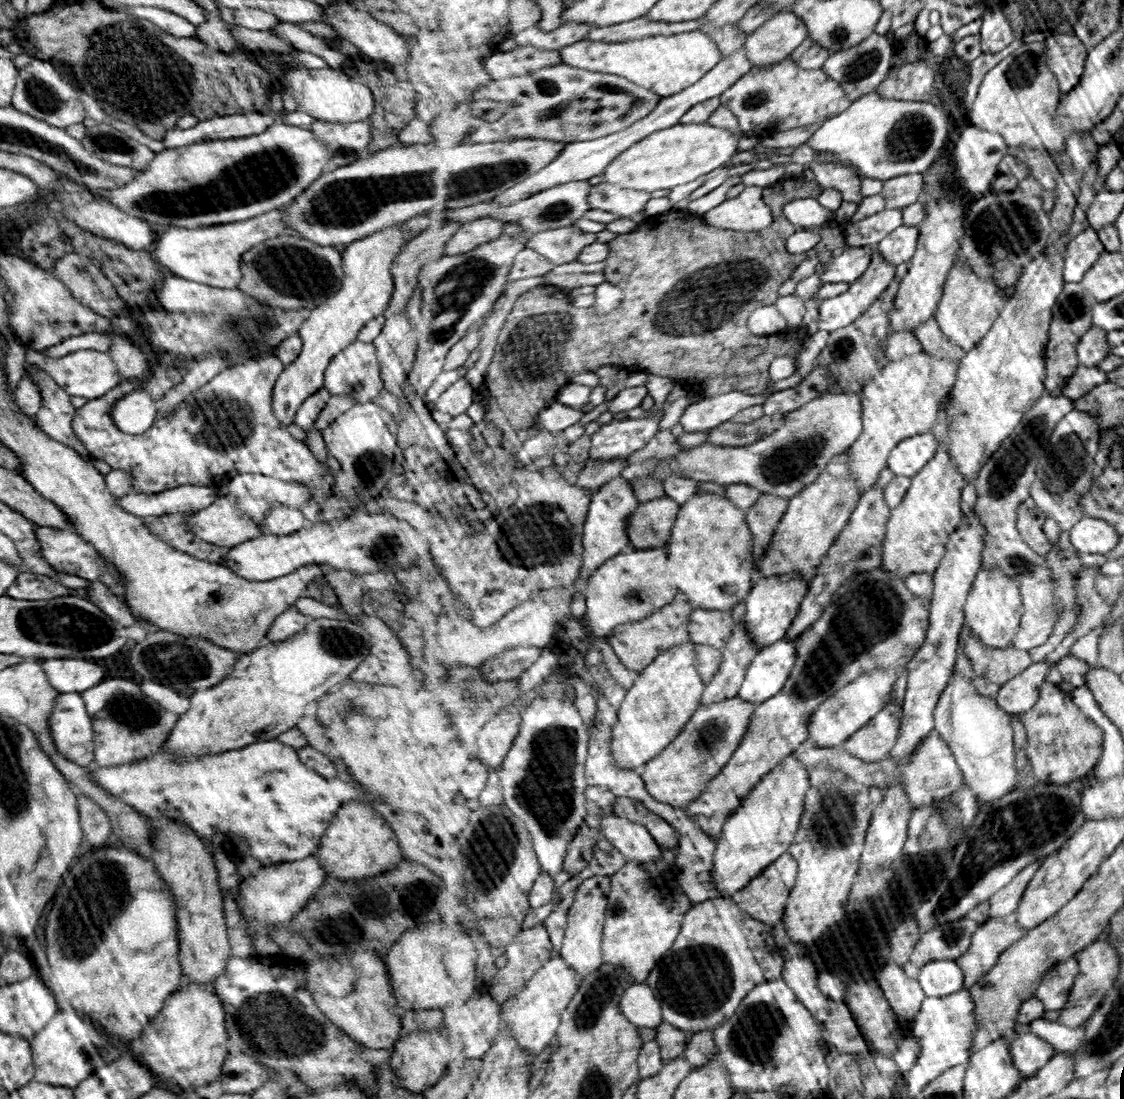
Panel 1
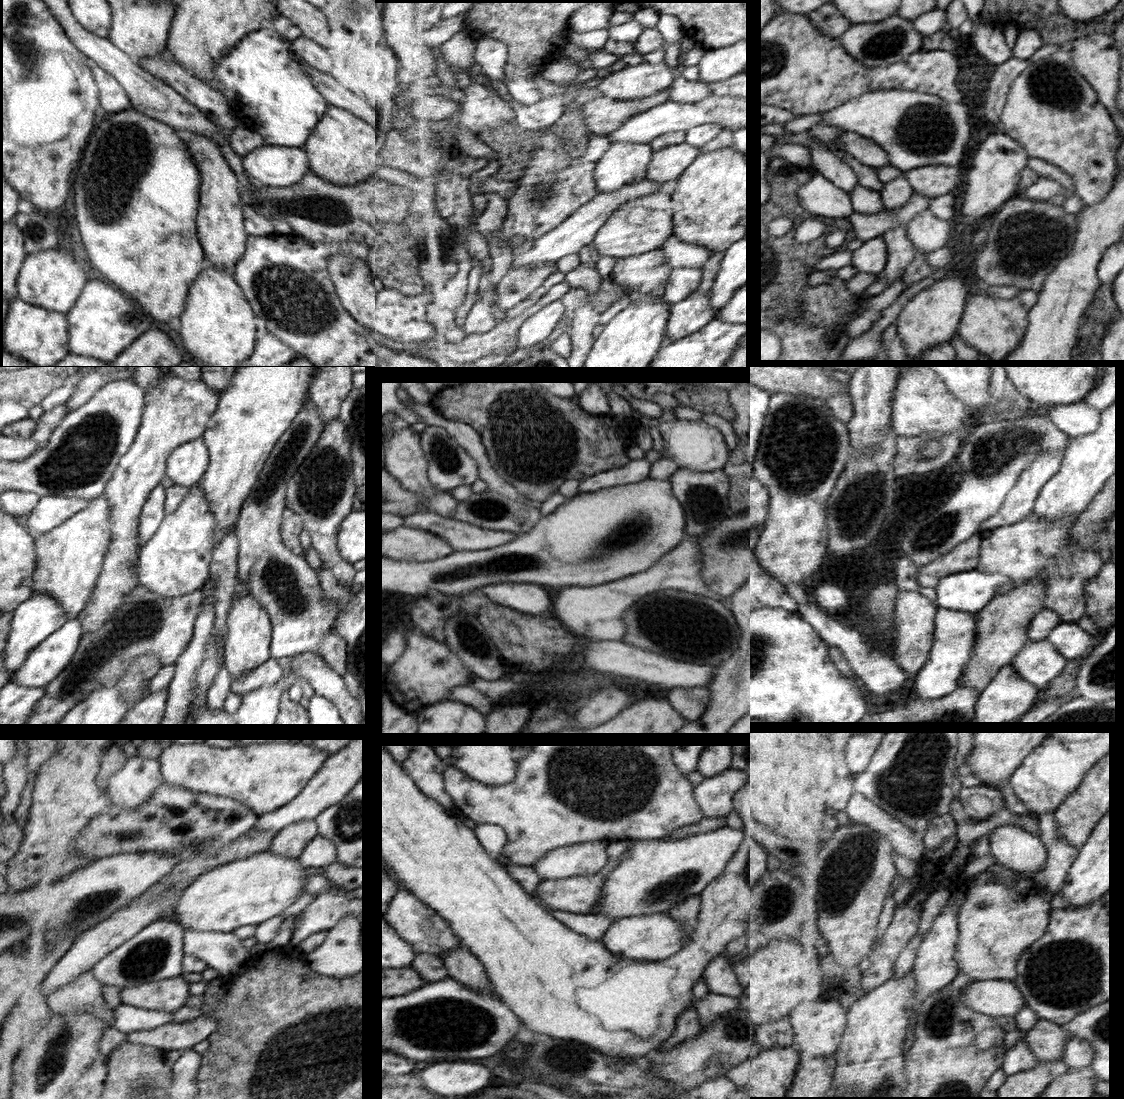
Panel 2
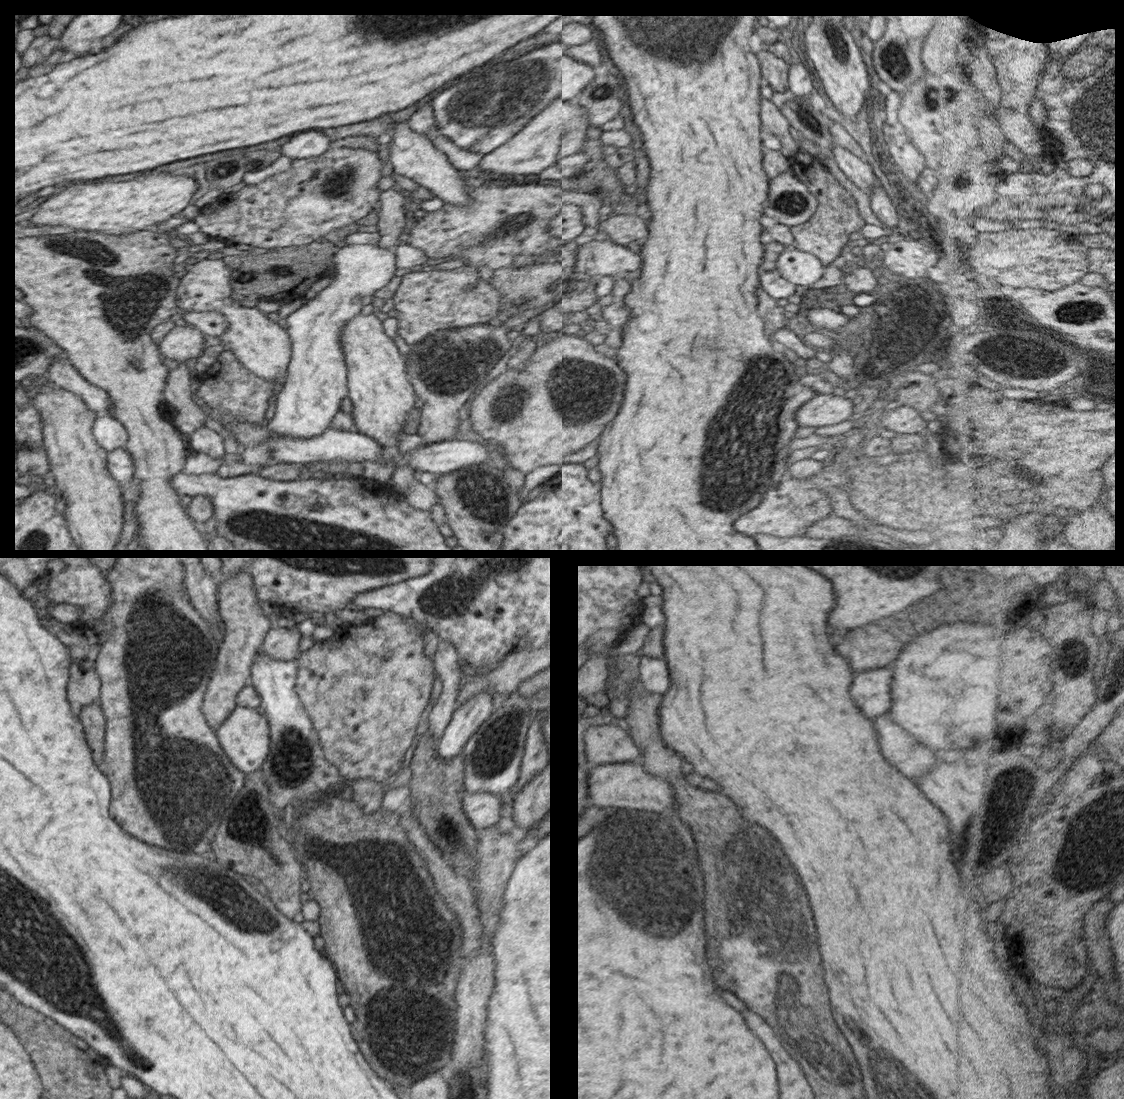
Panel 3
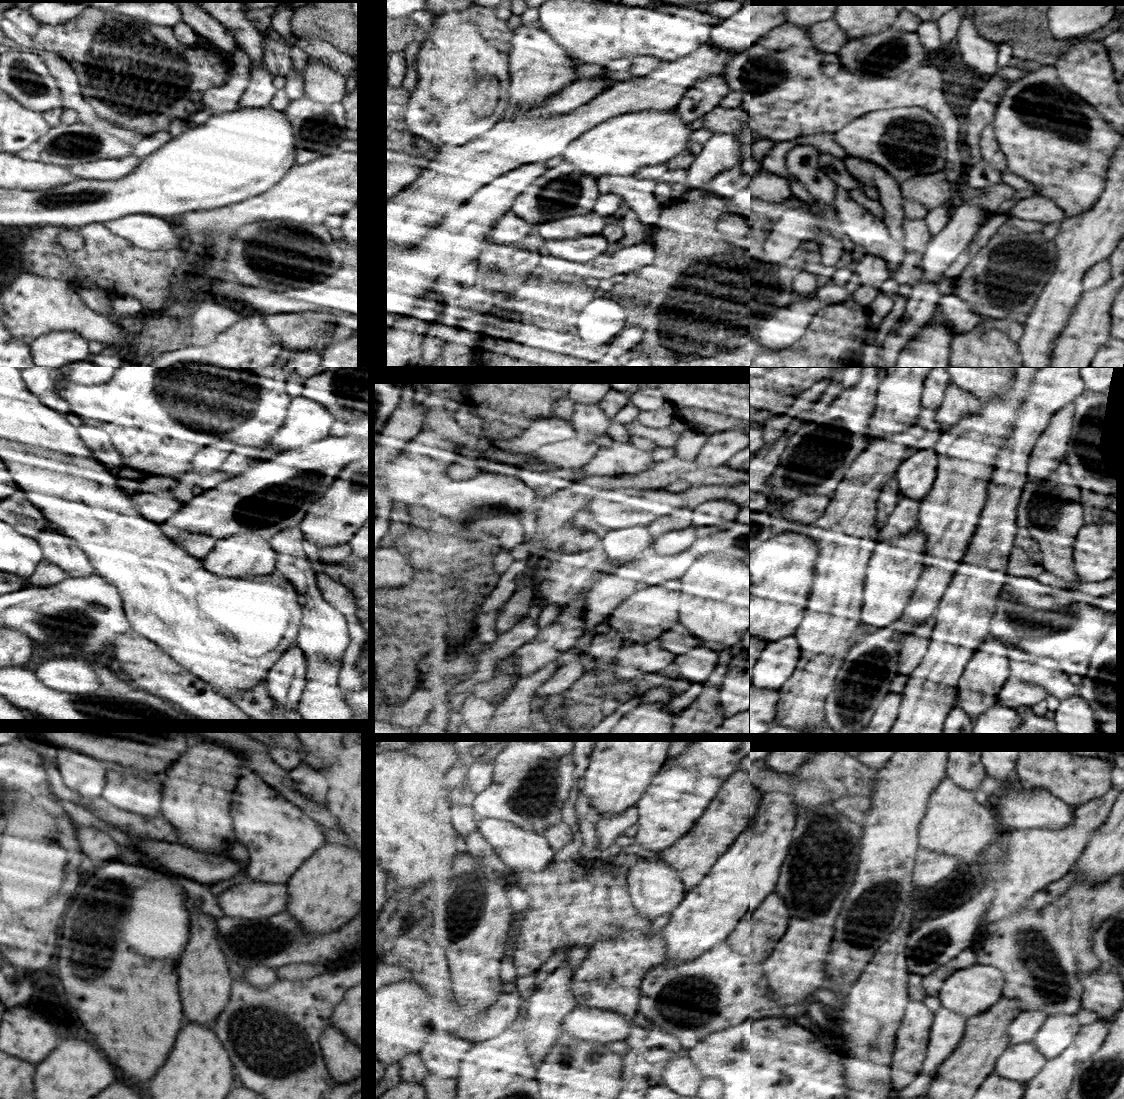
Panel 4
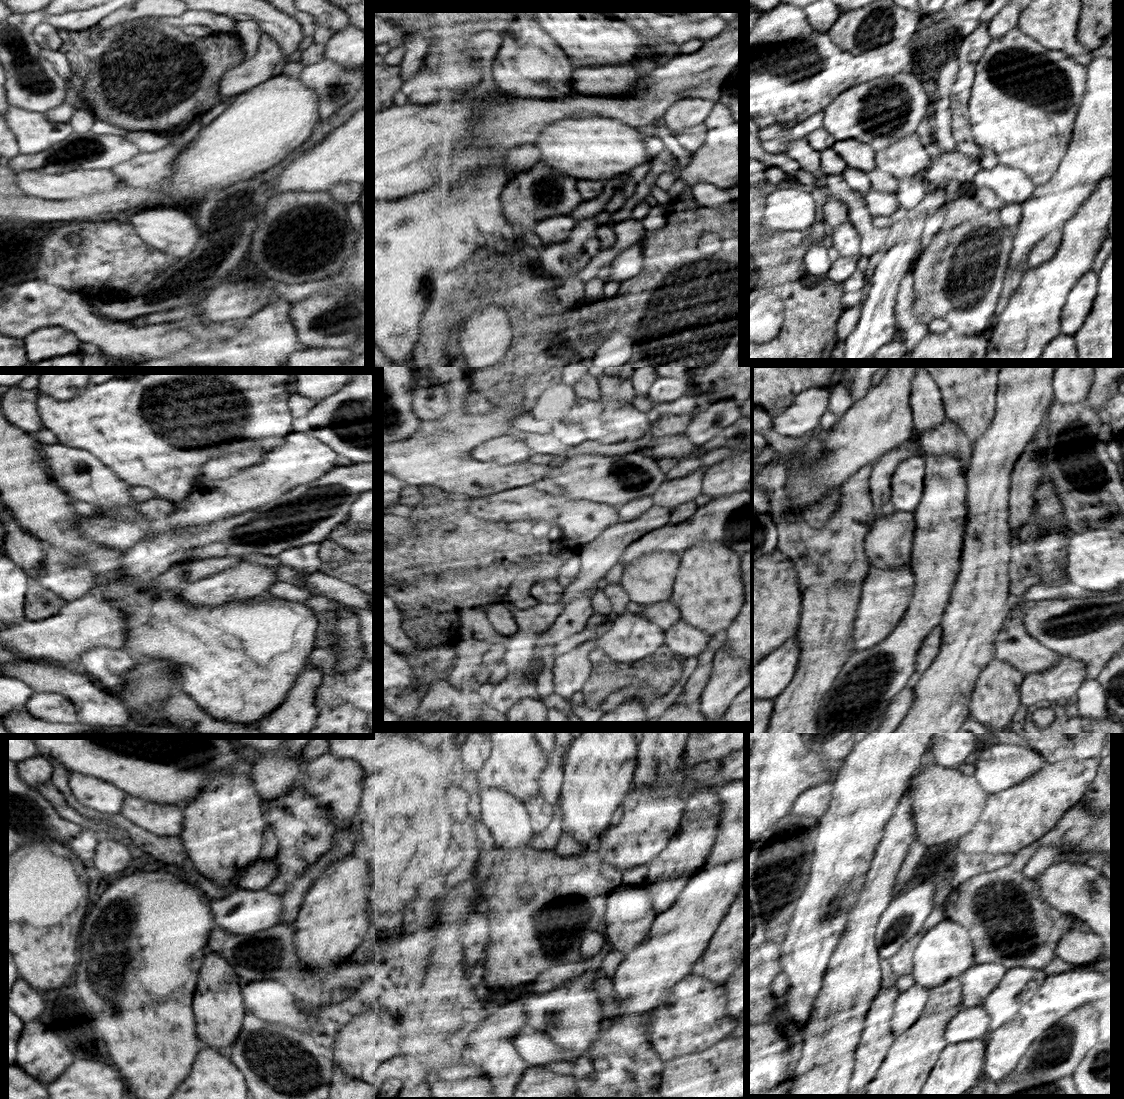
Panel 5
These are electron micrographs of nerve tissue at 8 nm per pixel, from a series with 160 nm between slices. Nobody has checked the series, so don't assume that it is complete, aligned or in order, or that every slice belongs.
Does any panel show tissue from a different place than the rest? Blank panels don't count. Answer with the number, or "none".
3

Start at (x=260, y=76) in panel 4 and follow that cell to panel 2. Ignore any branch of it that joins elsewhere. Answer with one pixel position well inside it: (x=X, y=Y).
(x=636, y=471)

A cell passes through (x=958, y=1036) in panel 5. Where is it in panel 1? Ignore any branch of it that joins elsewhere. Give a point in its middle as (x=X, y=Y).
(x=1030, y=1053)

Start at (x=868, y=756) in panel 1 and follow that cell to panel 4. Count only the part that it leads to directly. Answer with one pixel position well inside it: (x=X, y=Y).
(x=877, y=757)

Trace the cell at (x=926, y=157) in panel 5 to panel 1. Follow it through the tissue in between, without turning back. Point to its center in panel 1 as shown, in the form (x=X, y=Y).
(x=902, y=192)

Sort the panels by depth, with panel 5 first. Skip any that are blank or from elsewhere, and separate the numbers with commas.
5, 4, 2, 1

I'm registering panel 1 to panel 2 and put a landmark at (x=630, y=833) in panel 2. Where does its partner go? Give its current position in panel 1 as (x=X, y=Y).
(x=242, y=471)

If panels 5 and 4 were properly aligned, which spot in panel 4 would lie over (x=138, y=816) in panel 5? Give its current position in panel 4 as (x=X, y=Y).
(x=123, y=804)

